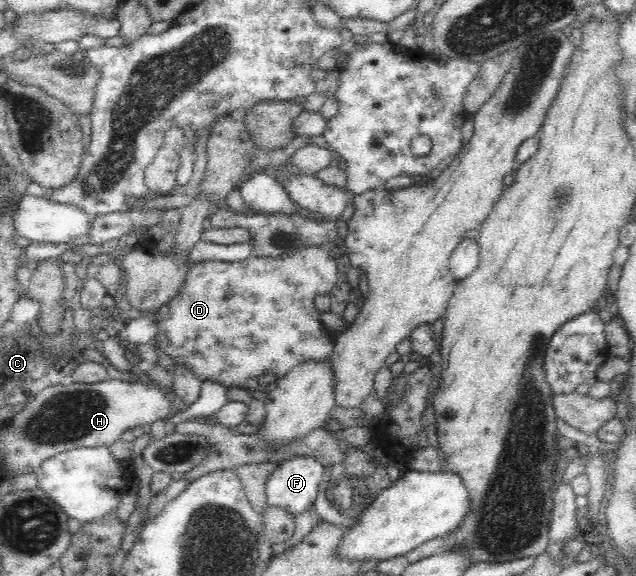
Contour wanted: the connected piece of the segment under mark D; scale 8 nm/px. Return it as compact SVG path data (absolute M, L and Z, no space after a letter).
M311 246L300 247L292 253L283 254L279 257L252 256L249 259L242 259L235 263L206 261L203 264L195 264L188 271L185 283L179 290L179 293L161 311L149 313L149 315L154 317L158 326L156 346L161 348L161 351L165 352L165 354L169 355L175 363L187 365L202 381L210 378L227 387L238 386L246 391L261 390L267 393L275 390L278 380L289 374L289 372L292 372L293 368L299 366L301 362L305 364L305 362L329 361L334 347L334 335L322 324L321 312L315 308L314 301L317 296L325 296L331 293L331 290L336 287L338 274L336 261L325 250L320 247Z

